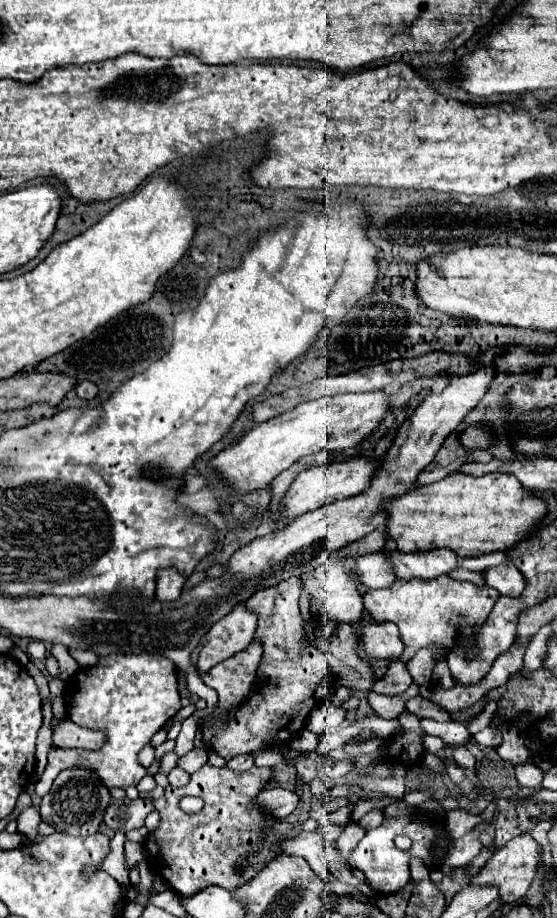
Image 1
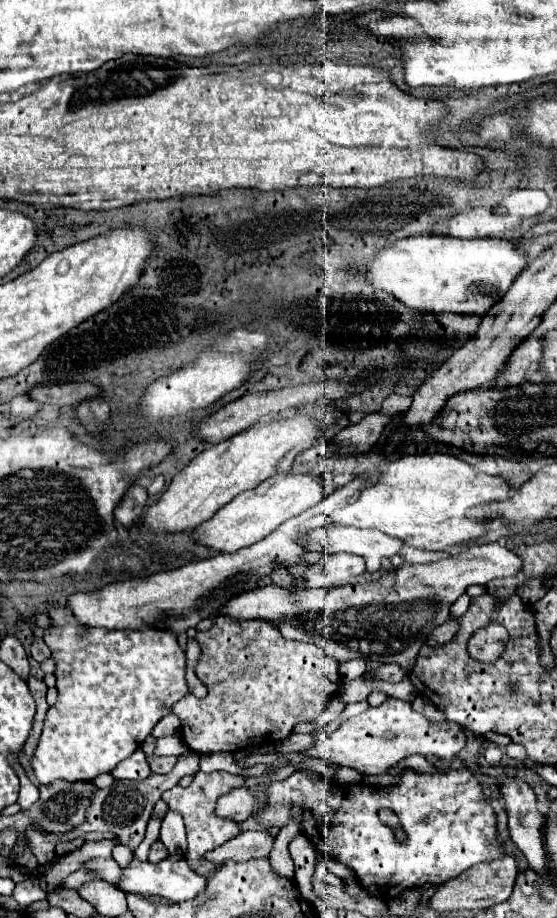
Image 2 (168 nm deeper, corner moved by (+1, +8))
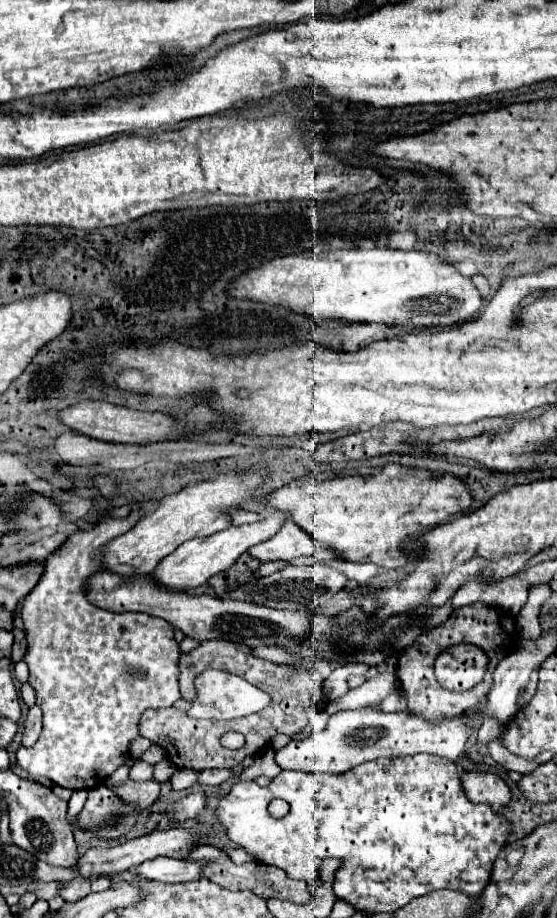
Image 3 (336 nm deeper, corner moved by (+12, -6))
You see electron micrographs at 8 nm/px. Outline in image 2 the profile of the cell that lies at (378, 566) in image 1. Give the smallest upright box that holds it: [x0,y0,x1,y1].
[302,552,366,588]

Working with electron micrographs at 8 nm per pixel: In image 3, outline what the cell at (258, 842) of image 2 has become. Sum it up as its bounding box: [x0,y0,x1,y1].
[135,858,201,882]

